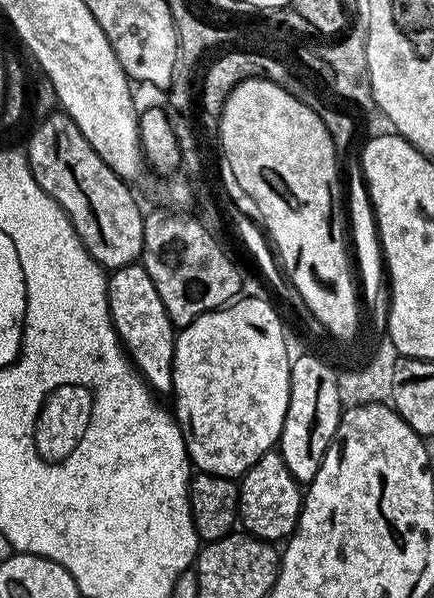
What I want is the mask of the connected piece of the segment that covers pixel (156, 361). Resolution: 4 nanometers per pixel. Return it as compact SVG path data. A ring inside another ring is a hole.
M140 262L116 268L108 276L108 281L109 312L130 364L136 367L142 379L149 384L150 391L172 392L175 328L167 317L167 309L163 309L163 301L159 297L159 289L155 289L155 281L151 281L147 269Z

